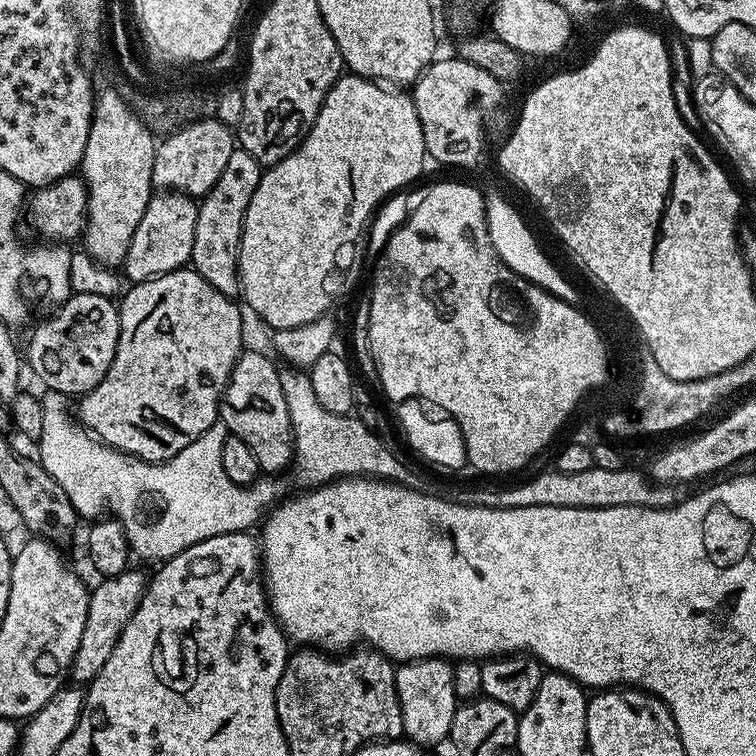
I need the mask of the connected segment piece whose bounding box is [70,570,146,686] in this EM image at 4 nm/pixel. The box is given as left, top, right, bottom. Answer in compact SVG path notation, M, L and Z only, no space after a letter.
M125 570L117 576L101 579L101 584L91 589L86 610L86 626L82 629L82 642L78 642L78 654L74 654L70 673L71 679L77 685L87 686L96 679L98 670L106 666L106 658L110 658L114 651L122 630L126 630L126 622L130 622L134 610L138 610L138 602L144 597L146 576L132 571Z

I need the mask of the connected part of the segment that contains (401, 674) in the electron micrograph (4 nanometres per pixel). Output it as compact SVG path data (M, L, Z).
M432 656L429 660L409 660L396 669L396 693L402 710L404 736L417 746L440 744L449 739L448 731L458 707L453 665L447 659Z

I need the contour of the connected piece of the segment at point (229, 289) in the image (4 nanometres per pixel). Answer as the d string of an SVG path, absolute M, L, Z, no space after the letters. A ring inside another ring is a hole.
M233 147L230 162L226 162L226 170L222 170L222 178L214 182L212 189L198 204L198 222L194 226L191 267L202 278L206 278L206 282L210 282L214 290L233 298L240 296L238 258L246 210L250 206L250 198L254 198L254 190L258 190L261 175L261 164L246 149Z

